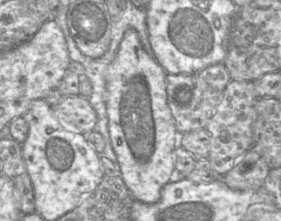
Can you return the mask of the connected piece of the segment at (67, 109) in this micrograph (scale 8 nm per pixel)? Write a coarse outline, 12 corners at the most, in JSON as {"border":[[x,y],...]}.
{"border":[[65,96],[51,107],[66,128],[95,130],[88,98]]}

